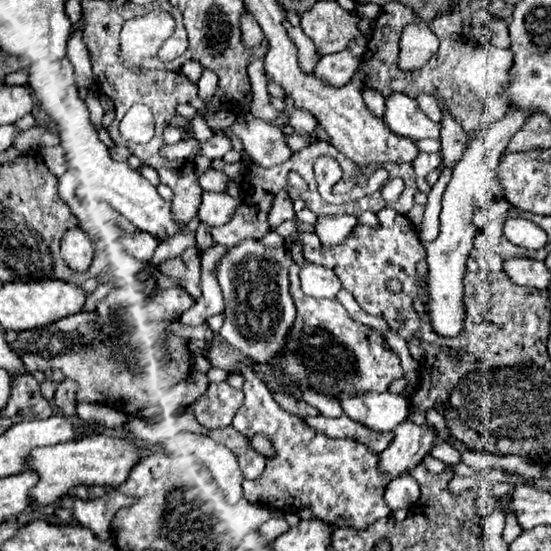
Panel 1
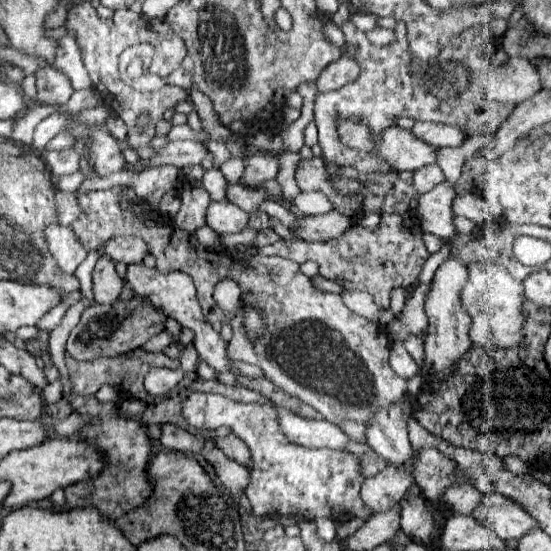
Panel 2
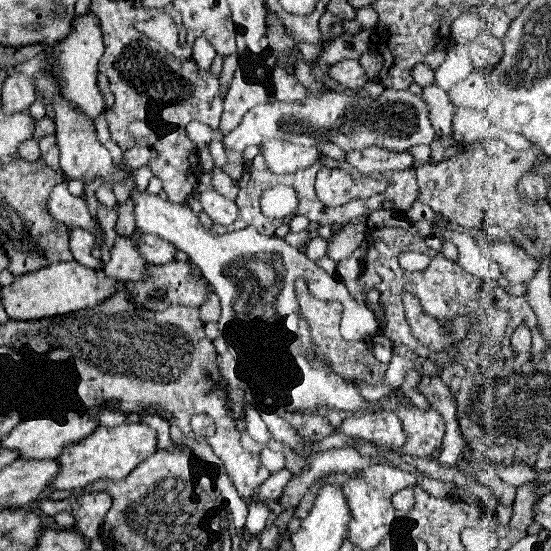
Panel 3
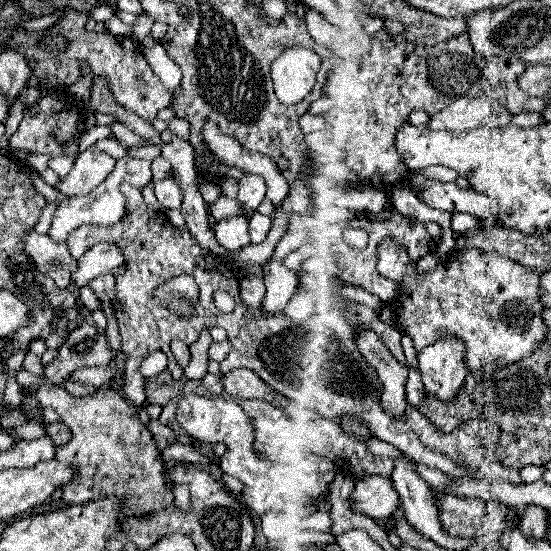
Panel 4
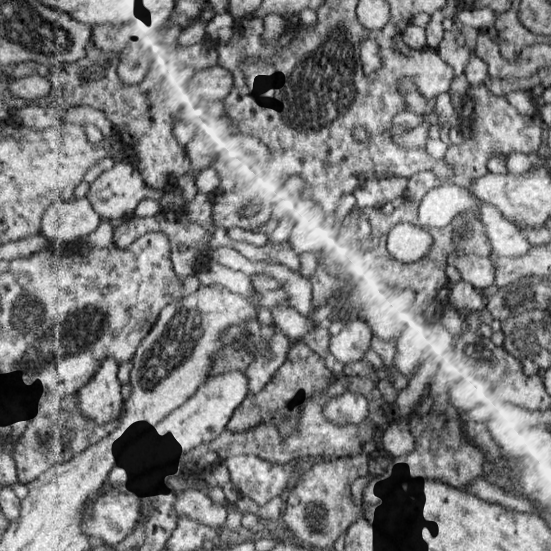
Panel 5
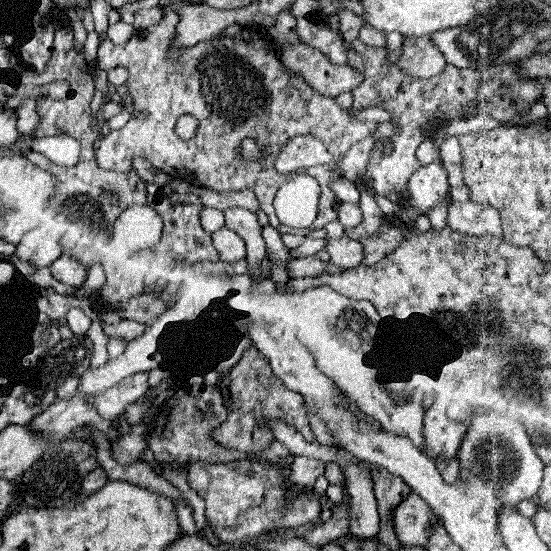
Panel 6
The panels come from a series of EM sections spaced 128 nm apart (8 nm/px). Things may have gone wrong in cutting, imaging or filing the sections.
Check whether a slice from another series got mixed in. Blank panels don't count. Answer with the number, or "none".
none

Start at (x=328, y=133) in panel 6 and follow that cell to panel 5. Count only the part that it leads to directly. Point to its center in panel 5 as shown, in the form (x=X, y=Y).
(x=321, y=94)

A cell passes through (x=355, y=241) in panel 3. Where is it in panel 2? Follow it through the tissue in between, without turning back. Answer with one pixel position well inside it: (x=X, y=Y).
(x=325, y=227)

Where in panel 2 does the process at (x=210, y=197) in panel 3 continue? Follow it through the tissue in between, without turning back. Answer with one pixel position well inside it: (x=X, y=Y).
(x=225, y=218)

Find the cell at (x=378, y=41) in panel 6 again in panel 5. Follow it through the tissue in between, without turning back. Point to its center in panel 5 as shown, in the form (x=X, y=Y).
(x=193, y=32)

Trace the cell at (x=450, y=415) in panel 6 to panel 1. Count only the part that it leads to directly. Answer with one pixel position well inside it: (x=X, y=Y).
(x=446, y=257)

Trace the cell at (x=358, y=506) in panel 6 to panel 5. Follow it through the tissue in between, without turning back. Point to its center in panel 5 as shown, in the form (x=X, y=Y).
(x=189, y=536)

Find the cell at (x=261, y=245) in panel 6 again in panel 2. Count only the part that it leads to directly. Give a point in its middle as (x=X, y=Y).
(x=261, y=167)

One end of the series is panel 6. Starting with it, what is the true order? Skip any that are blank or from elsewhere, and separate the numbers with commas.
6, 5, 4, 2, 1, 3

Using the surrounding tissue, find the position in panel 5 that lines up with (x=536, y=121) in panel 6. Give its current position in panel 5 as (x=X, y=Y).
(x=4, y=117)

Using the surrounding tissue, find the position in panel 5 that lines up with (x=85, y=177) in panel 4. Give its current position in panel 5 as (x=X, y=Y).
(x=469, y=177)

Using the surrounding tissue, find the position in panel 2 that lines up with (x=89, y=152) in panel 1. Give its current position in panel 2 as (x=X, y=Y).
(x=94, y=156)

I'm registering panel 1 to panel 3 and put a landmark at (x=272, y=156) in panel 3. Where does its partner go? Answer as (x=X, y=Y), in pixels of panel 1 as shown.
(x=269, y=151)

